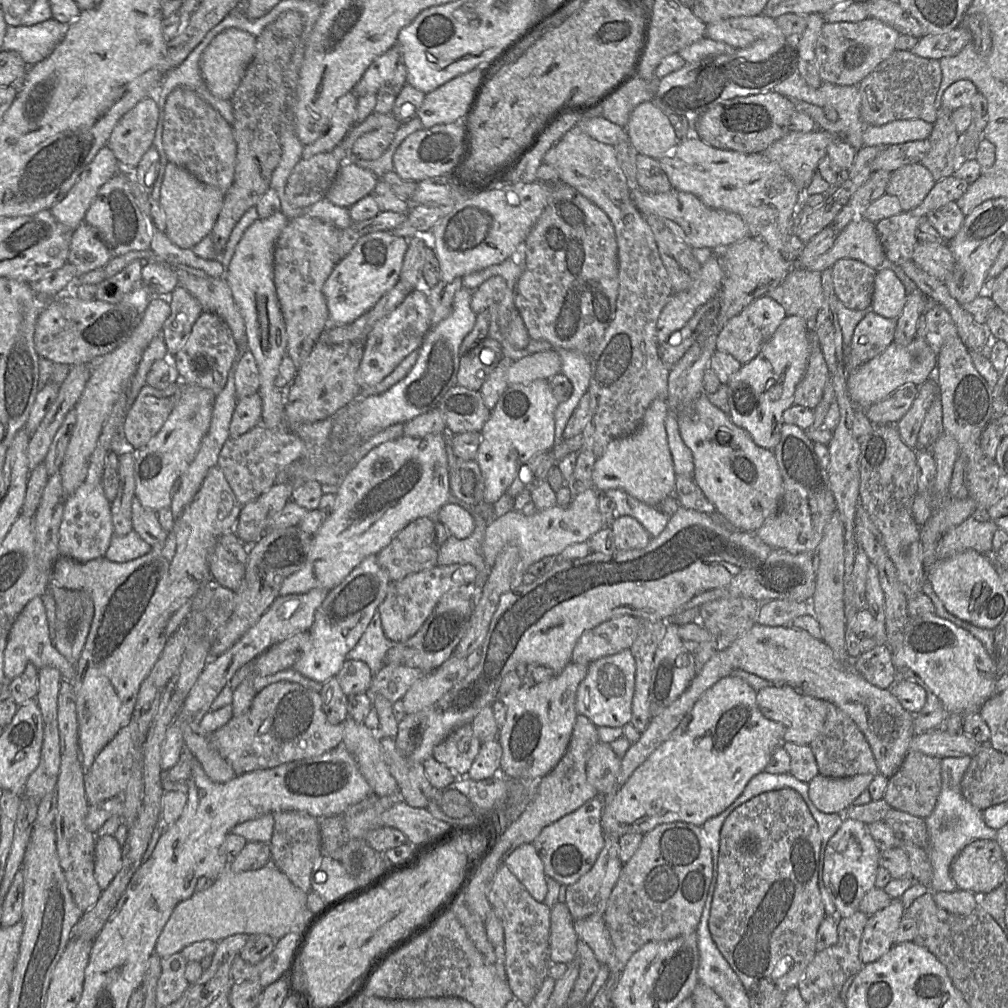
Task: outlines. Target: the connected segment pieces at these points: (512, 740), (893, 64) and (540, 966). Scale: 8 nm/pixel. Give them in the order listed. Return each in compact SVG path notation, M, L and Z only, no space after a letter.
M570 662L561 673L533 687L521 686L499 695L507 708L505 723L500 727L498 741L502 747L499 774L513 780L539 780L561 760L570 742L575 720L576 692L586 677L588 665Z
M895 50L858 84L861 119L867 126L909 119L921 119L933 124L937 119L935 99L941 81L939 60L923 58L910 51Z
M501 864L488 892L488 901L501 920L504 929L505 970L507 982L515 998L526 1007L541 986L541 972L549 968L549 940L551 908L536 901L523 884Z

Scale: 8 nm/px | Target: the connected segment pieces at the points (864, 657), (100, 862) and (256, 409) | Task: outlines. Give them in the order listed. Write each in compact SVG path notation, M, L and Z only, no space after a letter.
M877 645L873 650L861 653L853 660L853 667L870 684L890 689L896 682L896 668L887 645Z
M114 836L96 837L95 867L96 881L104 891L110 885L122 865L122 846Z
M259 392L237 400L229 436L237 438L261 423L262 400Z

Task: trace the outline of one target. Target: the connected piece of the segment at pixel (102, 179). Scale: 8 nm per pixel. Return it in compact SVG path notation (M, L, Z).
M105 145L86 166L68 194L50 208L60 224L75 230L84 222L85 215L100 187L120 172L120 163Z

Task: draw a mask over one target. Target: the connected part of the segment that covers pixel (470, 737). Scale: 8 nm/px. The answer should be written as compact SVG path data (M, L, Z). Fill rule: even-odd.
M465 724L452 731L435 746L432 757L453 770L458 777L467 776L481 746L472 725Z

